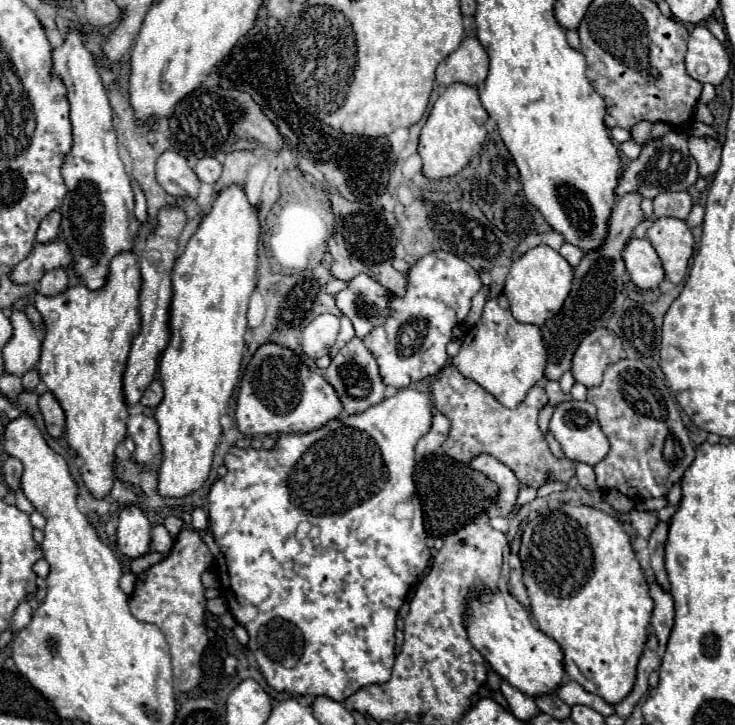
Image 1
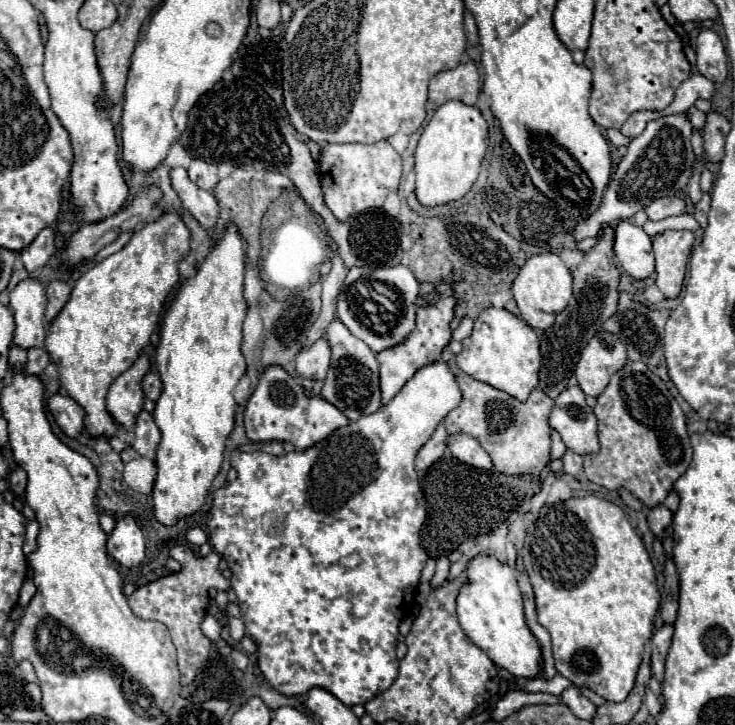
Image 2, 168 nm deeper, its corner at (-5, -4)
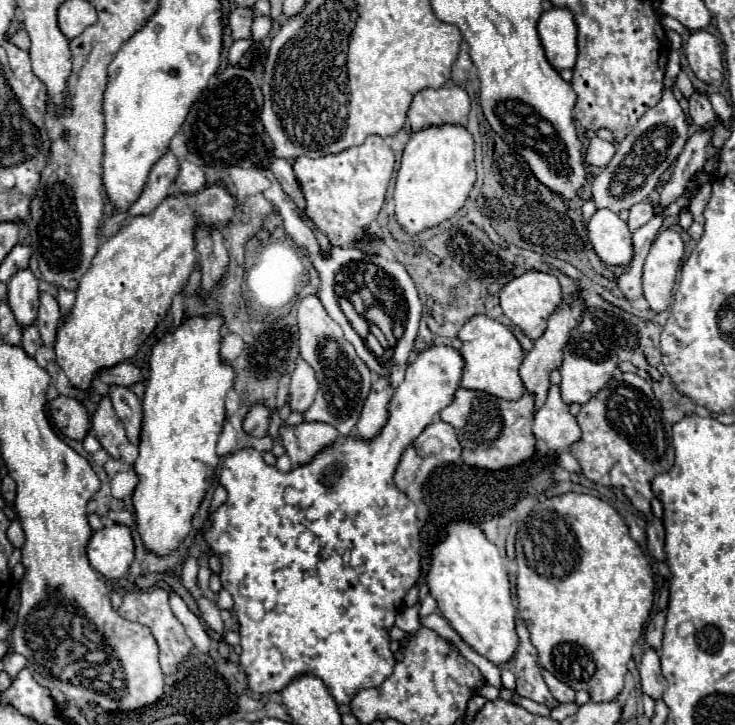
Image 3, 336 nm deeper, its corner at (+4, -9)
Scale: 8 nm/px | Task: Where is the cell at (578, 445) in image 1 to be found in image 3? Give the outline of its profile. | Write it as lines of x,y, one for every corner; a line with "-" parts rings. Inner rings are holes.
550,386
546,404
534,416
532,432
552,450
568,448
582,438
582,430
576,418
570,414
570,406
562,400
558,386

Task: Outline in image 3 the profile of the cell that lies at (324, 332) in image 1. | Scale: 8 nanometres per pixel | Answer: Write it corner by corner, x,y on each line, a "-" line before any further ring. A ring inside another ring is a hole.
298,358
296,360
296,370
292,372
292,380
290,380
290,408
298,410
298,412
306,412
314,400
318,388
318,380
314,376
312,366

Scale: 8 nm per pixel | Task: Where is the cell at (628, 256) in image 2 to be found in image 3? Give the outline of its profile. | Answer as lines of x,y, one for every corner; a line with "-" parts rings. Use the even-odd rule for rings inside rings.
598,210
588,222
588,236
596,254
610,266
628,266
632,262
632,232
628,224
612,210

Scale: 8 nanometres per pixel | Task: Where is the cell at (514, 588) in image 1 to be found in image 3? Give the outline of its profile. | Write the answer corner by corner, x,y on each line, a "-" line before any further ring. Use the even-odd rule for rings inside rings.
522,620
516,622
516,632
520,638
520,646
512,664
512,670
516,674
516,692
524,698
546,704
550,708
556,706
558,702
552,700
552,694
548,692
548,686
544,684
542,670
538,666
538,652
534,644
530,642
530,632

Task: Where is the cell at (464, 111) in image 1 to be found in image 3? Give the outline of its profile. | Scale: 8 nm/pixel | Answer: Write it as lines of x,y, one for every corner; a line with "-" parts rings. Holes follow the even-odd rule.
442,124
414,132
404,148
402,164
396,176
394,214
398,218
398,224
406,232
418,234
448,220
464,206
474,182
474,138
464,126

